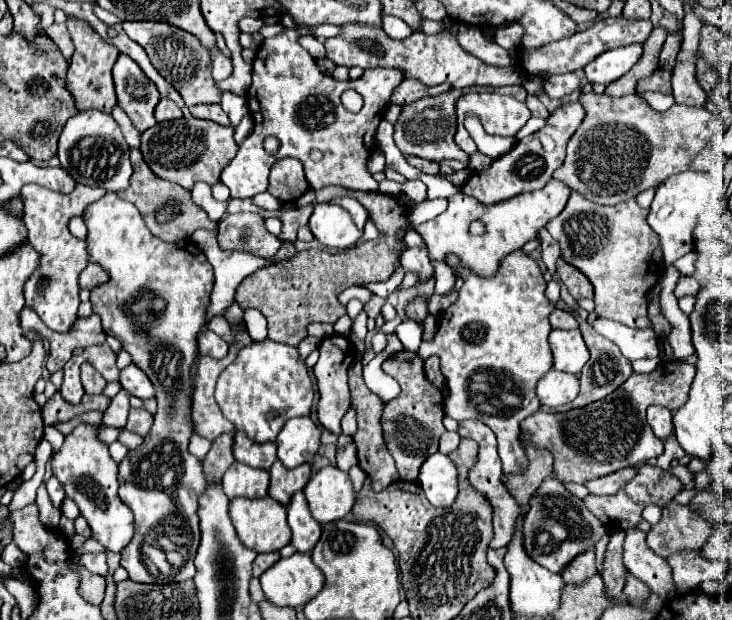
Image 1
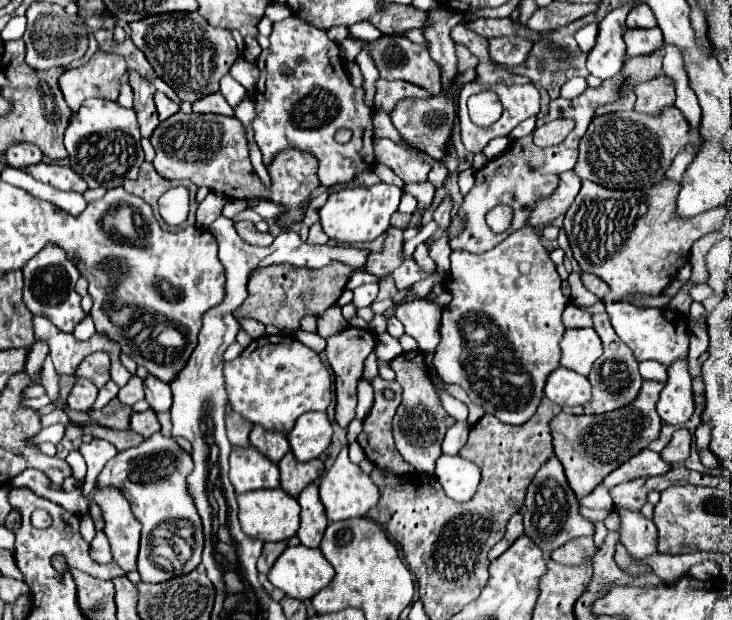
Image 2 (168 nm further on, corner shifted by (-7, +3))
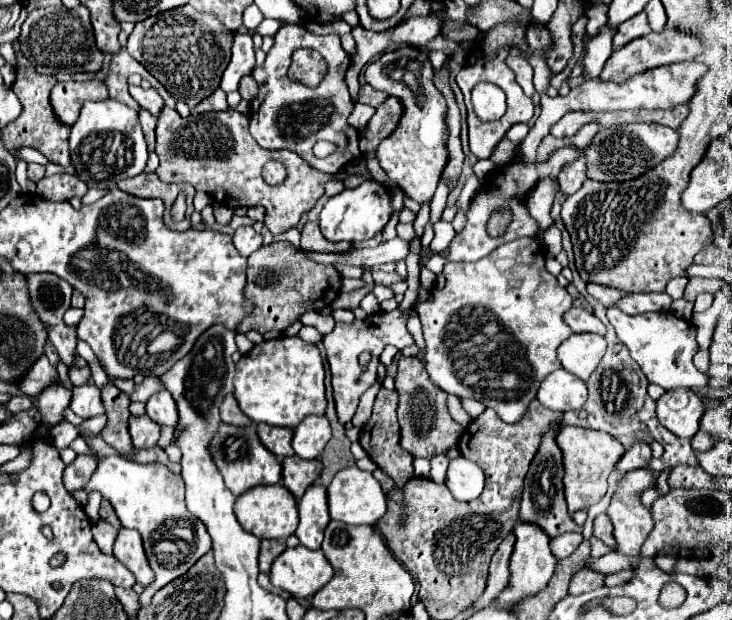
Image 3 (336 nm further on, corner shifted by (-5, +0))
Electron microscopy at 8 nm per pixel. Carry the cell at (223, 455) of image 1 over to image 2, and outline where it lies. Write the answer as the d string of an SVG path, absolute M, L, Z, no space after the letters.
M231 414L227 418L227 438L231 442L233 448L243 448L249 446L249 432L251 432L253 424L247 422L245 418L241 418L239 414Z

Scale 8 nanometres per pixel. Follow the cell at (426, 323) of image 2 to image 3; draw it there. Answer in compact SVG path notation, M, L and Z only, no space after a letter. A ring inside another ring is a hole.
M399 309L385 313L373 313L367 319L359 321L355 319L353 323L337 323L335 329L323 337L325 349L327 349L327 361L329 361L329 369L331 369L331 385L333 385L333 399L335 399L335 409L337 409L337 417L339 421L345 425L351 421L355 407L359 403L359 397L375 383L377 379L377 357L379 353L387 347L387 345L395 345L397 349L403 349L407 345L413 343L413 337L407 331L407 313L401 313ZM363 351L371 351L371 367L369 371L361 371L357 357Z

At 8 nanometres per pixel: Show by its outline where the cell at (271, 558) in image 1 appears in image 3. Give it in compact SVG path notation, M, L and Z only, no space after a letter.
M263 539L263 541L261 541L261 553L259 553L259 571L269 573L271 563L273 563L273 561L277 559L277 555L281 555L281 551L285 551L285 549L287 549L285 539L273 539L273 541Z

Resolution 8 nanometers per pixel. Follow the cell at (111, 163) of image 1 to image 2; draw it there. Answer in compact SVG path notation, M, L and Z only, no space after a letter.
M101 98L85 100L83 106L79 108L79 112L75 112L71 116L71 122L65 130L65 148L69 152L71 168L89 184L89 188L103 186L103 188L111 190L111 188L121 186L123 180L135 180L139 166L143 162L143 150L141 150L139 140L141 140L141 134L139 134L135 110L121 108L117 102L109 102L109 100L101 100Z

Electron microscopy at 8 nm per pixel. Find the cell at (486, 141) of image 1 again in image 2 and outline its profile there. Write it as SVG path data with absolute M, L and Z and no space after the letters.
M503 136L503 138L493 138L487 146L485 146L485 150L483 150L483 154L491 160L491 158L497 158L499 154L503 154L503 150L507 150L507 146L509 146L509 138L507 136Z

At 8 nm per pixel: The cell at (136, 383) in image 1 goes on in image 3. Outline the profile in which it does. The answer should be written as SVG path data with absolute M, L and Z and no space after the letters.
M169 391L155 393L147 401L147 415L157 423L157 425L167 425L167 427L177 427L177 405L171 397Z

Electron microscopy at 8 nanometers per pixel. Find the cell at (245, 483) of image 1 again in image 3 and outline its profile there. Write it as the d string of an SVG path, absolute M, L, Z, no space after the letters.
M221 423L217 435L213 435L213 441L209 443L209 451L221 477L225 479L225 485L233 495L241 495L257 485L275 485L281 481L281 463L277 457L273 457L273 453L265 449L265 445L261 445L255 423L247 425L245 429Z

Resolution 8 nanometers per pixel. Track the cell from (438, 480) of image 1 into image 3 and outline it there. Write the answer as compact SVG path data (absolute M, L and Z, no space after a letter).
M459 455L449 463L445 485L457 501L473 501L483 491L485 475L477 463Z

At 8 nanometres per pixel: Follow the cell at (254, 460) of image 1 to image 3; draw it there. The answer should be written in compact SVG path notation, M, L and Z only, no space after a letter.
M261 423L261 425L257 427L257 433L259 433L261 443L263 443L271 453L275 453L279 459L293 455L293 447L291 447L293 429L289 429L289 427L273 427L273 425Z

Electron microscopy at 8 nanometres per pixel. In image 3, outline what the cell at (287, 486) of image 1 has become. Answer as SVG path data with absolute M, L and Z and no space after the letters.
M291 455L291 457L285 457L281 461L283 465L283 485L293 493L295 499L301 499L305 489L309 485L313 485L313 481L319 477L323 465L319 459L313 459L313 461L305 461L297 455Z

